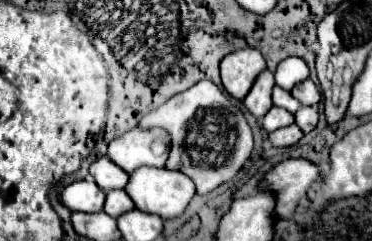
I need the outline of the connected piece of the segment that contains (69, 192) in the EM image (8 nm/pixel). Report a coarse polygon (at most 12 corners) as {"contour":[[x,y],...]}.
{"contour":[[73,182],[61,202],[73,212],[103,210],[105,194],[95,182]]}

